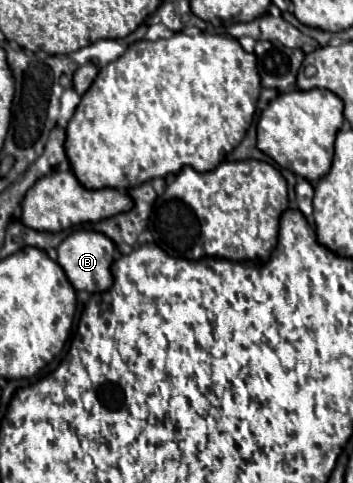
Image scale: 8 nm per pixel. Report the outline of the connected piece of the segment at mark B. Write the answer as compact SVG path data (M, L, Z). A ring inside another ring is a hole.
M81 230L73 232L67 236L59 248L57 248L57 262L65 270L69 282L73 284L75 290L87 290L87 292L103 292L113 284L111 278L111 262L115 254L115 244L101 232L91 232L91 230Z

